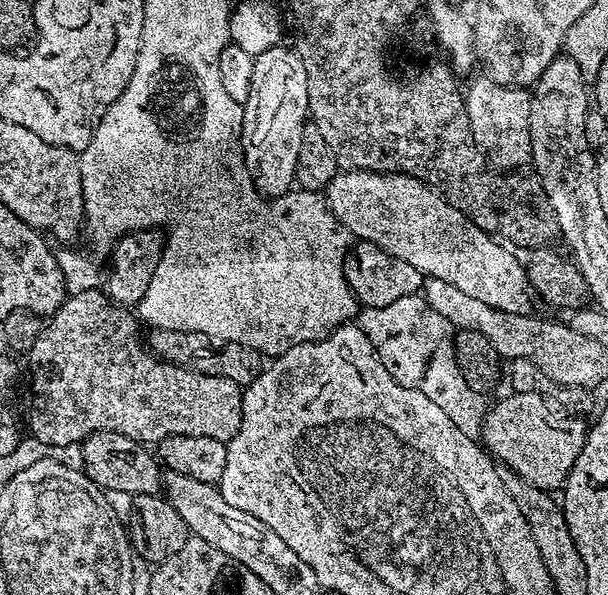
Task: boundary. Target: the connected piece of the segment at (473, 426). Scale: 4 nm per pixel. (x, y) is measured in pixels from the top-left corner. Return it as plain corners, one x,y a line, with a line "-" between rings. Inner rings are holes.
408,295
391,301
391,305
364,308
356,316
356,326
371,341
377,357
399,385
419,390
443,409
455,425
469,436
480,436
481,422
485,419
487,403
459,373
455,361
453,336
455,329
420,295

